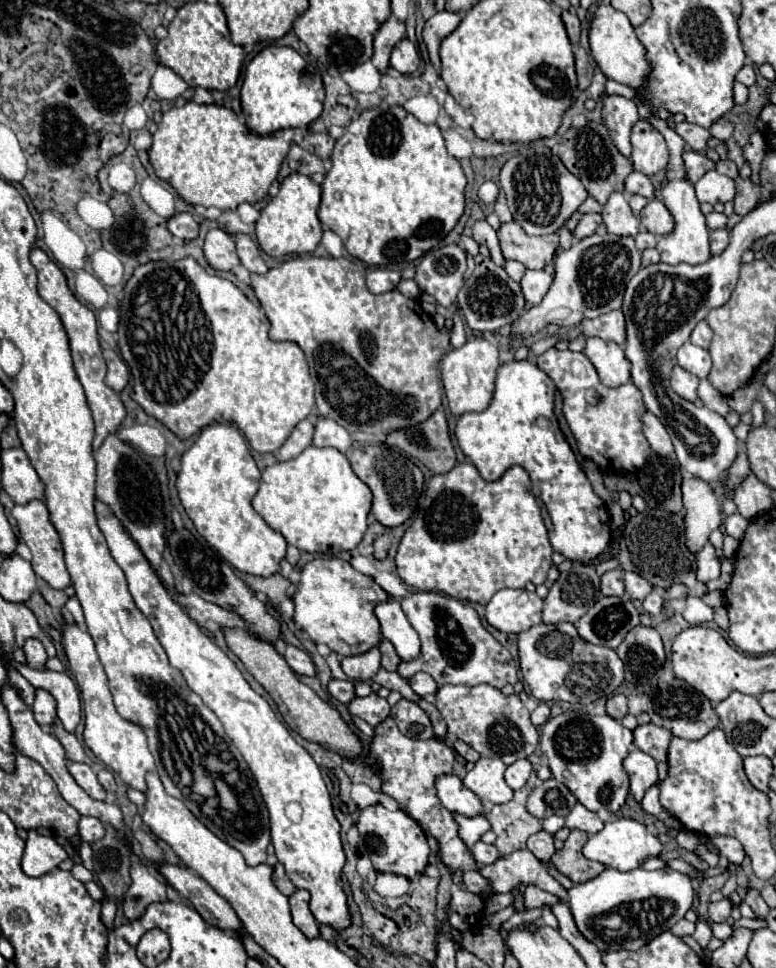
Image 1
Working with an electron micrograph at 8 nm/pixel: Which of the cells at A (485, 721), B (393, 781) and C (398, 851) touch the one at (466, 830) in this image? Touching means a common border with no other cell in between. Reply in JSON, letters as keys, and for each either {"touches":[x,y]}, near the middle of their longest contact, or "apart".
{"A":"apart","B":{"touches":[457,833]},"C":"apart"}

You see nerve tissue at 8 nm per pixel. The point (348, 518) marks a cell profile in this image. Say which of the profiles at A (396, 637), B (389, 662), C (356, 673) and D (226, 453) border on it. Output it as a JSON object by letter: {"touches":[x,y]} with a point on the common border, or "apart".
{"A":"apart","B":"apart","C":"apart","D":{"touches":[260,514]}}

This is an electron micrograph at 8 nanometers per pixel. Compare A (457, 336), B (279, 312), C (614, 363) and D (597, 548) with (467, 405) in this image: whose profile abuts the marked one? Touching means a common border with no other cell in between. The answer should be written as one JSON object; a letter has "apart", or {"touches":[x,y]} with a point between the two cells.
{"A":{"touches":[462,345]},"B":{"touches":[440,377]},"C":"apart","D":{"touches":[486,407]}}

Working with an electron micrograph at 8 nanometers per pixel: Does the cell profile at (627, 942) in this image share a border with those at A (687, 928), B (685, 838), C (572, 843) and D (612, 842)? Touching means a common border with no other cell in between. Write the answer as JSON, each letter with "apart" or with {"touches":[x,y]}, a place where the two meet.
{"A":{"touches":[675,922]},"B":"apart","C":{"touches":[592,878]},"D":{"touches":[621,870]}}

